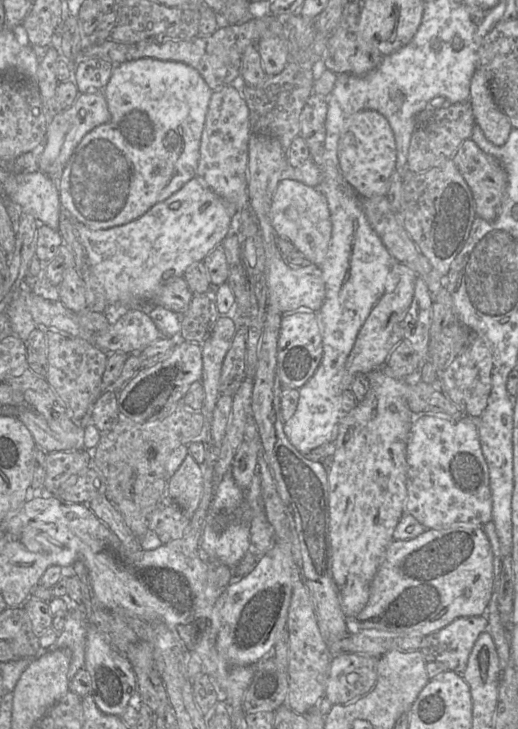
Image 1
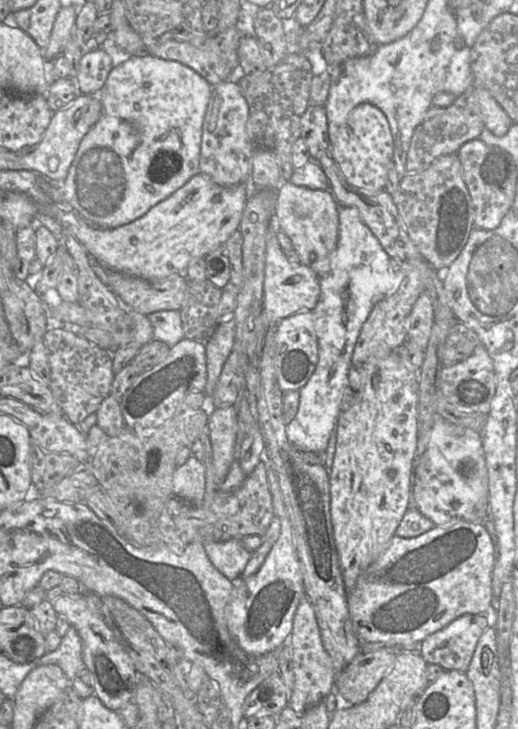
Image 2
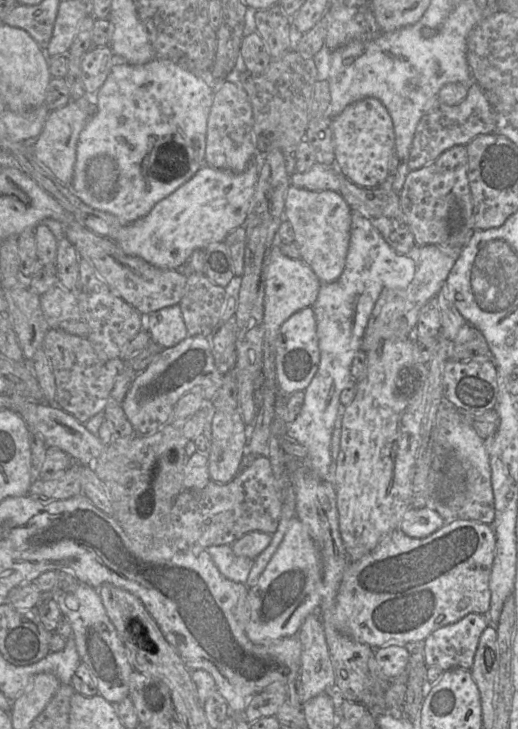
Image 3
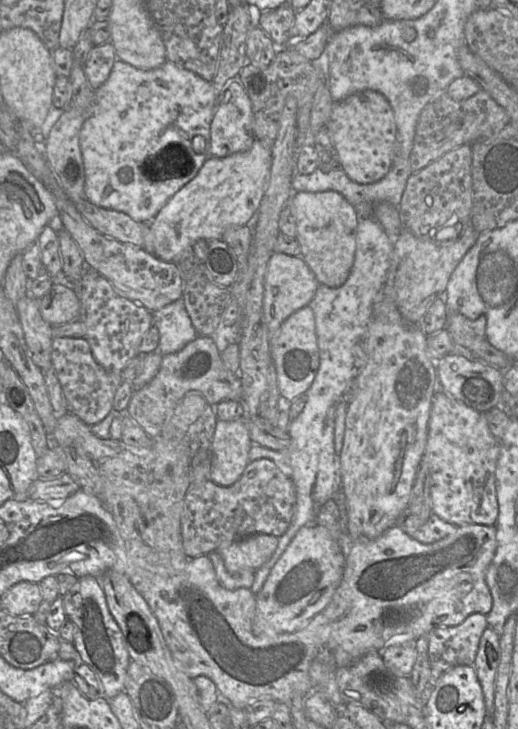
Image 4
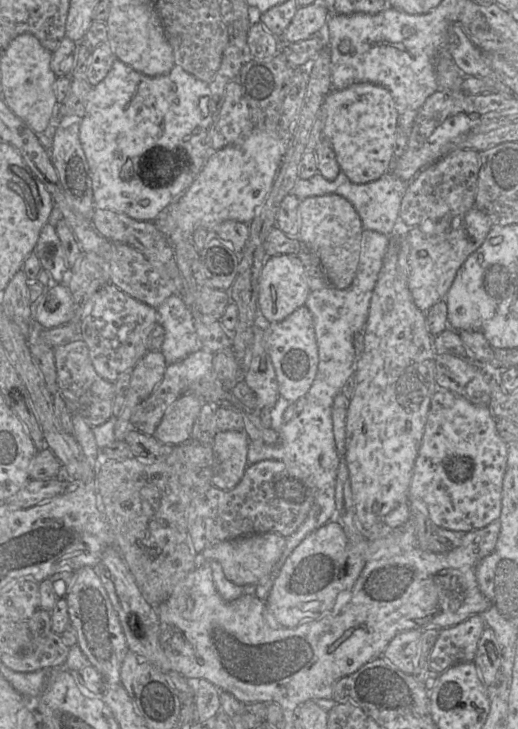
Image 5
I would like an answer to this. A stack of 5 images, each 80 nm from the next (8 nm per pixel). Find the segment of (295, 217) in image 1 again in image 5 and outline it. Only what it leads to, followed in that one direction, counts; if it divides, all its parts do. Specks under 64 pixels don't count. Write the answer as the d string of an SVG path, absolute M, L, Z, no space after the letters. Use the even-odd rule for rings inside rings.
M337 194L311 196L301 200L298 208L300 231L298 239L305 249L320 261L333 288L348 288L357 273L364 227L353 205Z

